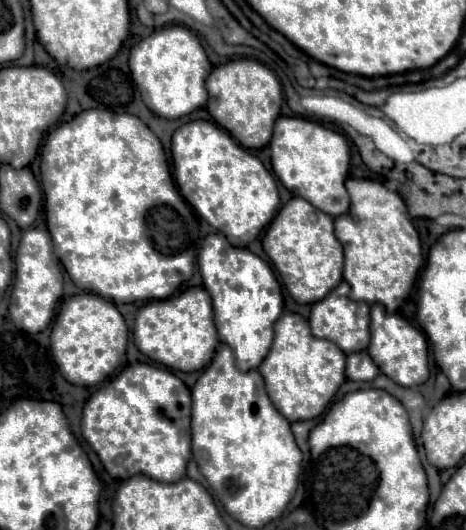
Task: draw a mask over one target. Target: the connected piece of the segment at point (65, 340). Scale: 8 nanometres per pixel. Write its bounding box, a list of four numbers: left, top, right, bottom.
[51,293,129,387]

